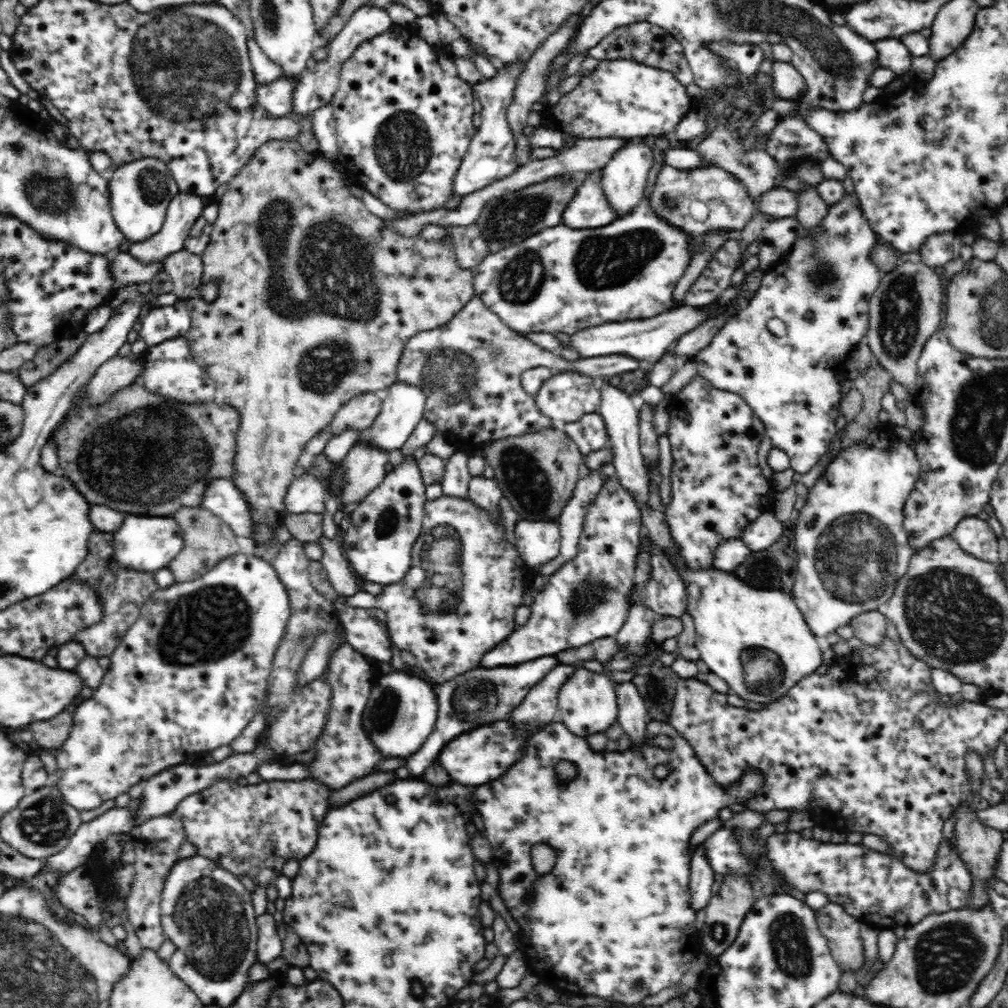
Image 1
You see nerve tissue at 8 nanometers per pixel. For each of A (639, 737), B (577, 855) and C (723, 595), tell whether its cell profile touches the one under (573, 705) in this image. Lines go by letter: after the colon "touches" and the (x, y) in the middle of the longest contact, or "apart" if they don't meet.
A: touches (617, 701)
B: touches (568, 729)
C: apart

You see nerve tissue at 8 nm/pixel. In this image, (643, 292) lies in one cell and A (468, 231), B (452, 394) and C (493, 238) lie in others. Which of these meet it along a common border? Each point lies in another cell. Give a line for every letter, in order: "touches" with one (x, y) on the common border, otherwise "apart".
A: touches (481, 260)
B: touches (495, 313)
C: touches (525, 238)

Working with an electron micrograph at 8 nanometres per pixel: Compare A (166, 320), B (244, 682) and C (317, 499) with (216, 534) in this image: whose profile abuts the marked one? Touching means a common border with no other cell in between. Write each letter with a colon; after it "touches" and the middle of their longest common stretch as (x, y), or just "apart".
A: apart
B: touches (207, 570)
C: apart

